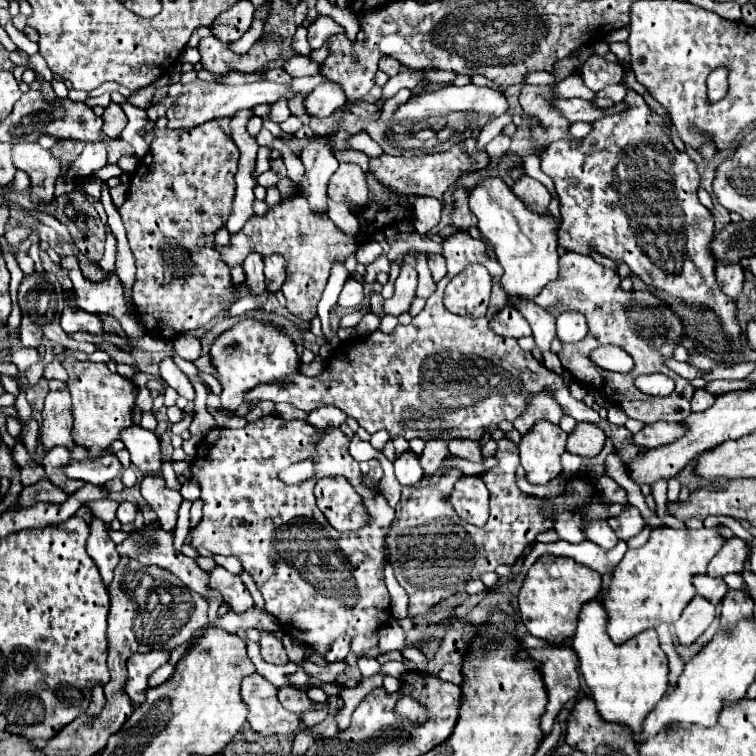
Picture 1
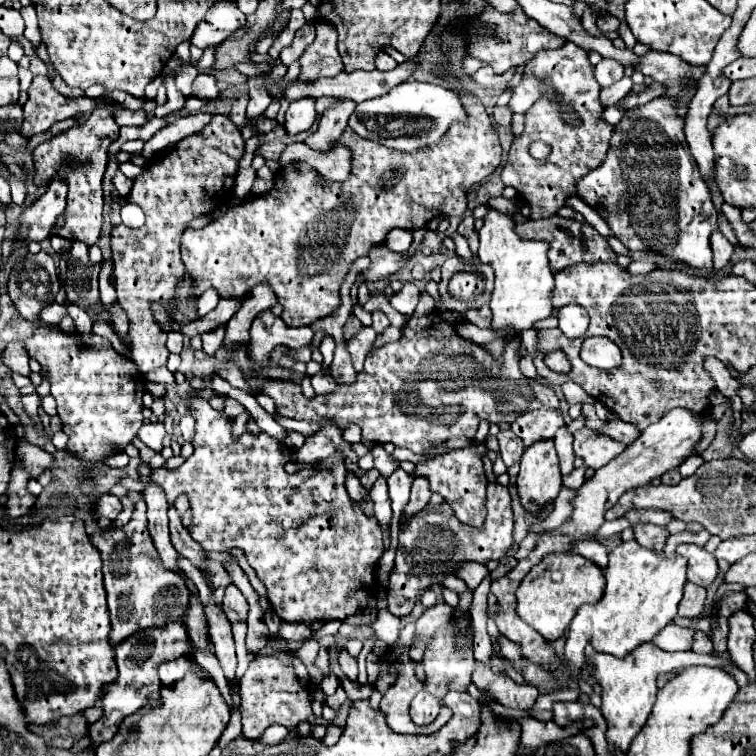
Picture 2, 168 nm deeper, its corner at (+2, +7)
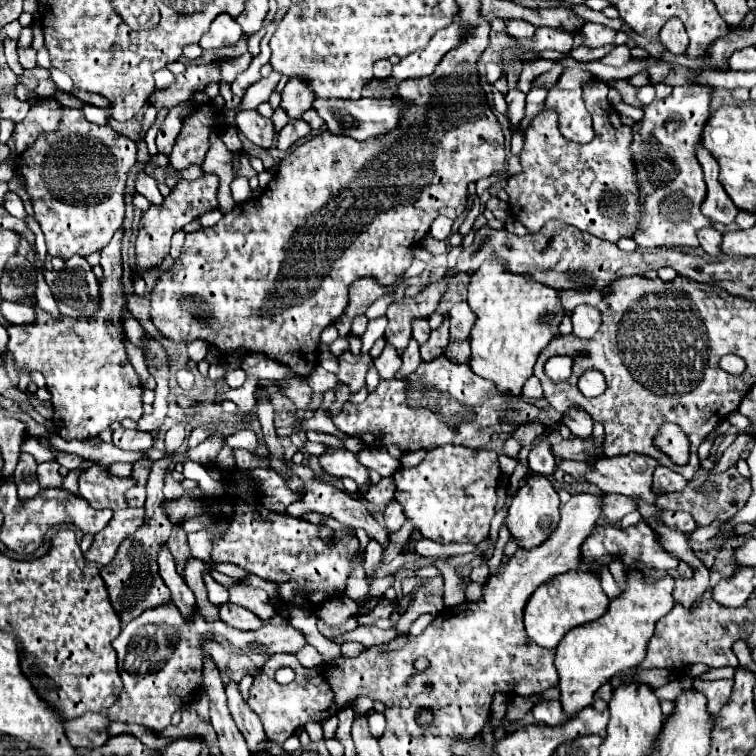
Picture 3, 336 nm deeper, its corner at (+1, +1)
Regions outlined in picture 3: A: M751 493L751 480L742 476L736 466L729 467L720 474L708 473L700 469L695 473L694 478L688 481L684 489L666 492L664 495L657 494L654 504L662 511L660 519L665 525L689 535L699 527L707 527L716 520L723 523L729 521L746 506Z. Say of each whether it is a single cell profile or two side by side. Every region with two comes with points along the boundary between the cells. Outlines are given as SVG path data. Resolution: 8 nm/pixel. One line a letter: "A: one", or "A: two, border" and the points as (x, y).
A: two, border (662, 511), (668, 509), (670, 511), (680, 510), (687, 512), (699, 526)

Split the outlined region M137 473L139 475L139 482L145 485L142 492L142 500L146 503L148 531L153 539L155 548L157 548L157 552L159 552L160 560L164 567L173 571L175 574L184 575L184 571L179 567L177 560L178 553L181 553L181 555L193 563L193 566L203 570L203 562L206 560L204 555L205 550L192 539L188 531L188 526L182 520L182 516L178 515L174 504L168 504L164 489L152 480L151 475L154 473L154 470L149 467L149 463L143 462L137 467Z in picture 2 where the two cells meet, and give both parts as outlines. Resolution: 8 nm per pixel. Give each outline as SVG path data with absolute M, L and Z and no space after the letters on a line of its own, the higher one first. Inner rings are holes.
M141 463L137 467L139 482L145 485L142 492L144 503L146 503L146 516L148 520L148 531L153 539L153 544L159 552L160 560L164 567L175 574L184 575L179 567L178 552L173 547L168 527L168 502L164 489L152 480L154 470L149 463Z
M168 504L168 527L170 539L177 552L189 559L197 569L203 570L205 550L192 539L188 526L182 520L182 516L178 515L174 504Z

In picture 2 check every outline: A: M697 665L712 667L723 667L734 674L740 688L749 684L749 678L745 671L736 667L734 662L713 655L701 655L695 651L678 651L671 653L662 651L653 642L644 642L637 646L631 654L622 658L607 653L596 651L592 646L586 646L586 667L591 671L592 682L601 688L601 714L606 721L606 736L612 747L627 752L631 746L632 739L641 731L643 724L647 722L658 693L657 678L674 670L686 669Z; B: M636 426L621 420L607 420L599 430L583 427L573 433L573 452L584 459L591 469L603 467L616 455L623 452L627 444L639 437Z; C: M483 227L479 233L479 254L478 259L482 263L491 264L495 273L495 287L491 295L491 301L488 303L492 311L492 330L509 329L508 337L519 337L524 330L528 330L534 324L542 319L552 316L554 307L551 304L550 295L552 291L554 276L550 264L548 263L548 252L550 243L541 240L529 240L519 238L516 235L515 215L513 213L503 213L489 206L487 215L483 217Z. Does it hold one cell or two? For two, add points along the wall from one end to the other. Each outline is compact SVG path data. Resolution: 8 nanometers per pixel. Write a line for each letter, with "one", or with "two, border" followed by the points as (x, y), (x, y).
A: one
B: two, border (597, 431), (611, 437), (625, 445)
C: one

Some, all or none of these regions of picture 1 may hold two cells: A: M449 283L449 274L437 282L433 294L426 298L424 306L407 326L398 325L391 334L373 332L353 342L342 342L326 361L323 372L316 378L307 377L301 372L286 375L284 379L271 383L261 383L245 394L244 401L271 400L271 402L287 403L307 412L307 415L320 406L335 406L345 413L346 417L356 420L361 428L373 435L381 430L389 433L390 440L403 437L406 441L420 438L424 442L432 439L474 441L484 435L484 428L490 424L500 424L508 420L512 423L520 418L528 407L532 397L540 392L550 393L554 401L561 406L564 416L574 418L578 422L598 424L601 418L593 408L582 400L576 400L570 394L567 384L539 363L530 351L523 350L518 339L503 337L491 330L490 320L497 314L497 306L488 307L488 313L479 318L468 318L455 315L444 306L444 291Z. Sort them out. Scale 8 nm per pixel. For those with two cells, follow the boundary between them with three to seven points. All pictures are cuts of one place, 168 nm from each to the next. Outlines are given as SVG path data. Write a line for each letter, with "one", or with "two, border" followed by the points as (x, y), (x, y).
A: one

